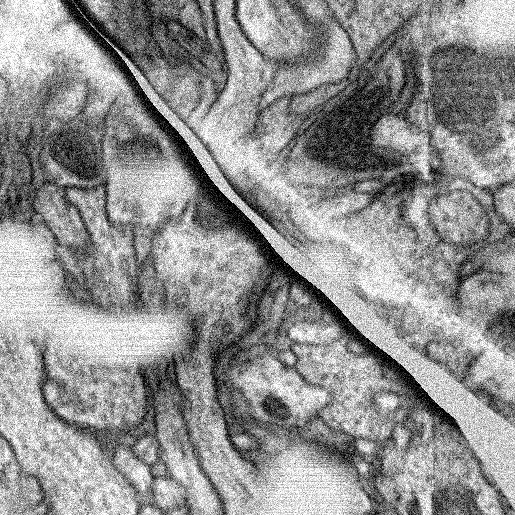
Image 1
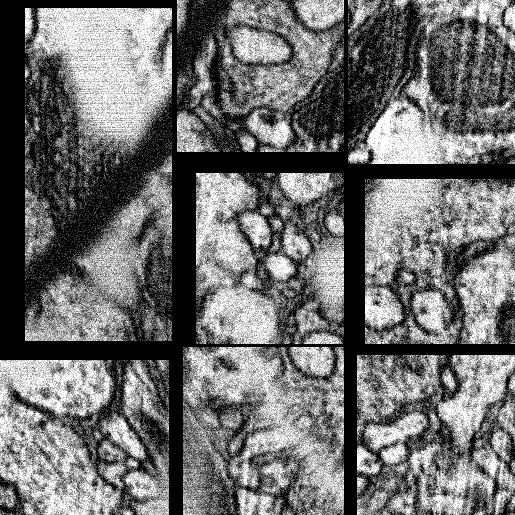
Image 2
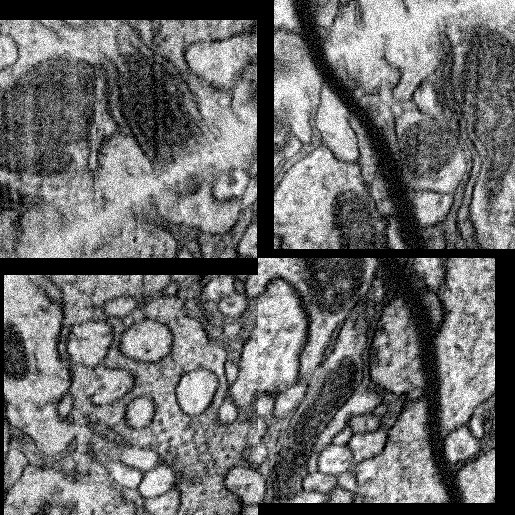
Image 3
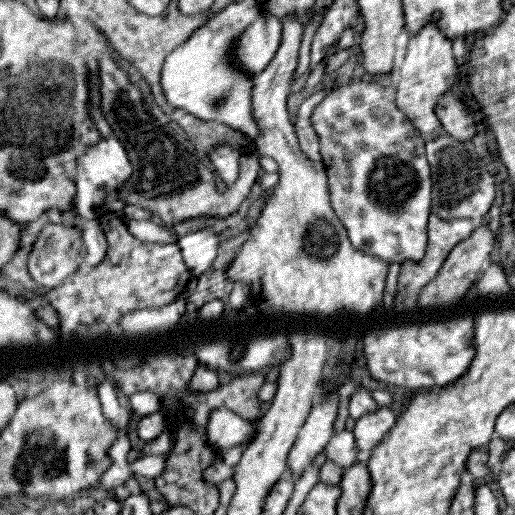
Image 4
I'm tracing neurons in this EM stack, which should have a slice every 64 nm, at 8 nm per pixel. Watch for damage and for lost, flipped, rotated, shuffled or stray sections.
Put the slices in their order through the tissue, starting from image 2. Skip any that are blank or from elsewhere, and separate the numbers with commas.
2, 3, 4, 1

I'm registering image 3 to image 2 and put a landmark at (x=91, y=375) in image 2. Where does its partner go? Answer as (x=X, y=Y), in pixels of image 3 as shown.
(x=397, y=346)

